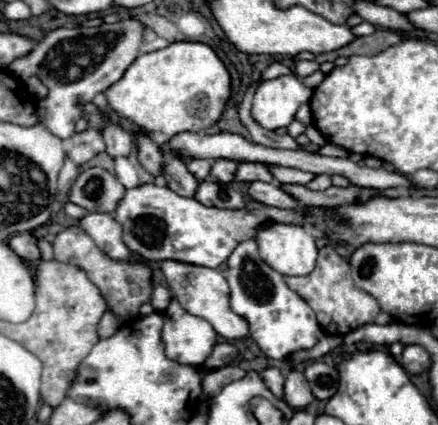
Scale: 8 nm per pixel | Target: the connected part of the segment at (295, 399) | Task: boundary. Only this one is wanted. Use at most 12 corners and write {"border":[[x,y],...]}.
{"border":[[296,368],[284,382],[284,400],[306,408],[314,396]]}

